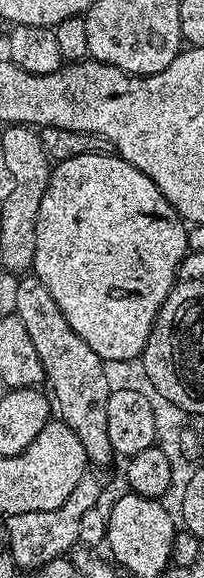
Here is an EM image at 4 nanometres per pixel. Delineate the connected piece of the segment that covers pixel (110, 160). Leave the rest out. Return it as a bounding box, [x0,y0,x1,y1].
[33,154,188,360]

